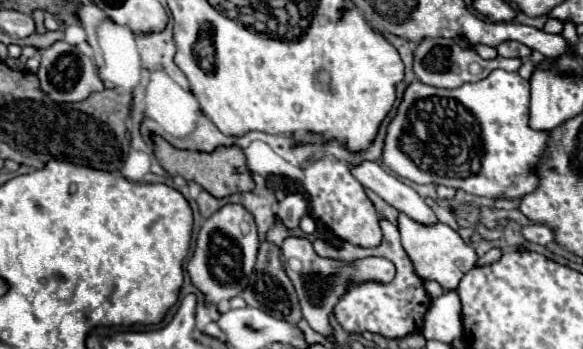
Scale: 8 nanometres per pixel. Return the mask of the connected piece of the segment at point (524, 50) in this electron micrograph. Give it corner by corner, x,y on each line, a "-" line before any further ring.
514,40
500,42
500,44
496,46
496,50
498,50
500,56
506,56
506,58
508,58
508,56
518,56
518,58
526,58
526,56
530,56
528,46
520,44
520,42
514,42

